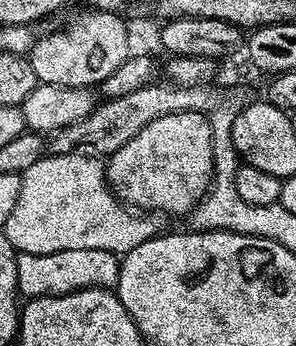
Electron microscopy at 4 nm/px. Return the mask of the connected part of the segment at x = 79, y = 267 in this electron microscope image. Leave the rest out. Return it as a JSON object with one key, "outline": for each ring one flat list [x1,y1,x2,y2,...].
{"outline":[[68,249,50,254,22,254,16,256,17,290,25,298,65,295,86,287,115,288,120,276,119,256,102,249]]}

